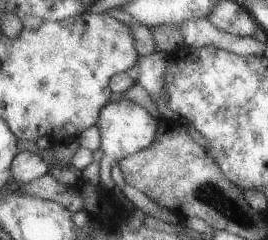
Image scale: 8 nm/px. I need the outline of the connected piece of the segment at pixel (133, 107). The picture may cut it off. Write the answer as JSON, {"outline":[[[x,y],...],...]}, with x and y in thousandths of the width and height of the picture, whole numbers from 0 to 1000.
{"outline":[[[429,404],[410,417],[369,471],[358,521],[369,529],[377,563],[377,625],[384,654],[373,671],[373,750],[384,775],[422,775],[414,742],[414,700],[429,675],[444,675],[466,650],[504,642],[504,633],[549,617],[571,600],[593,525],[593,496],[571,488],[526,438],[478,413]]]}

